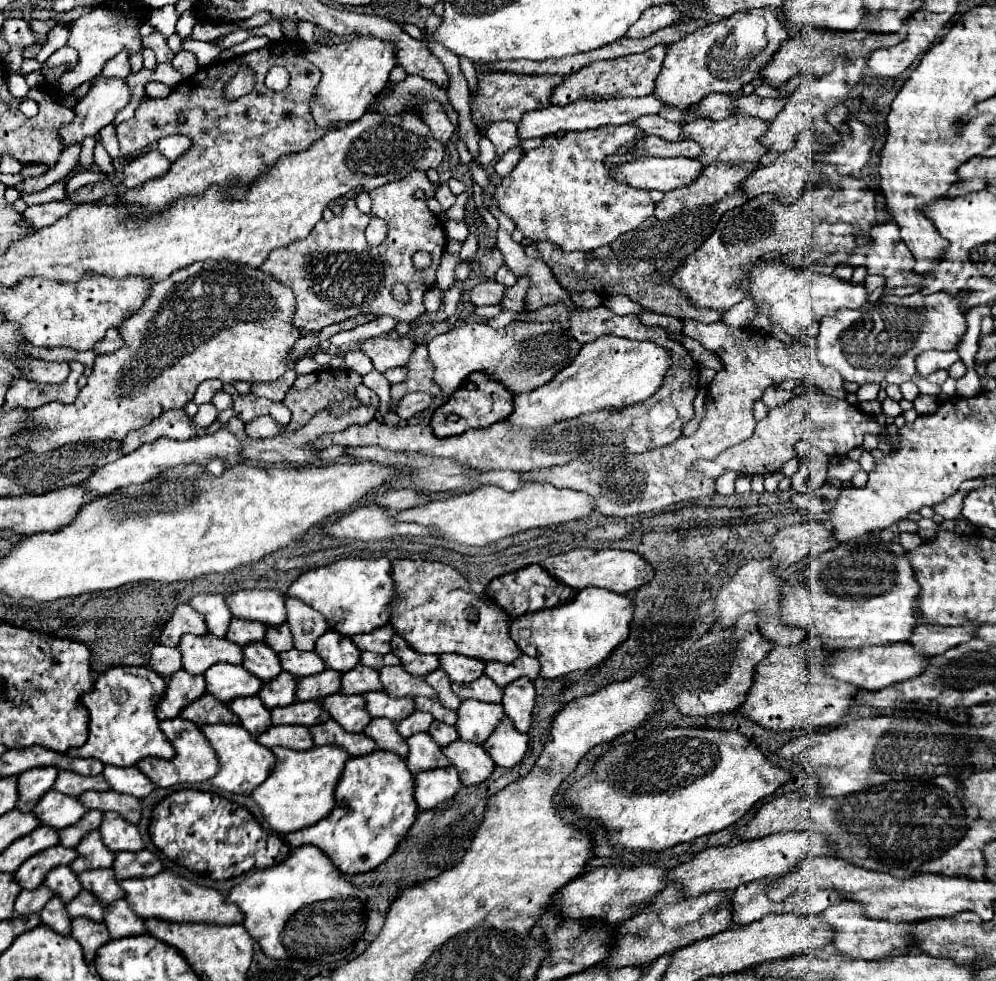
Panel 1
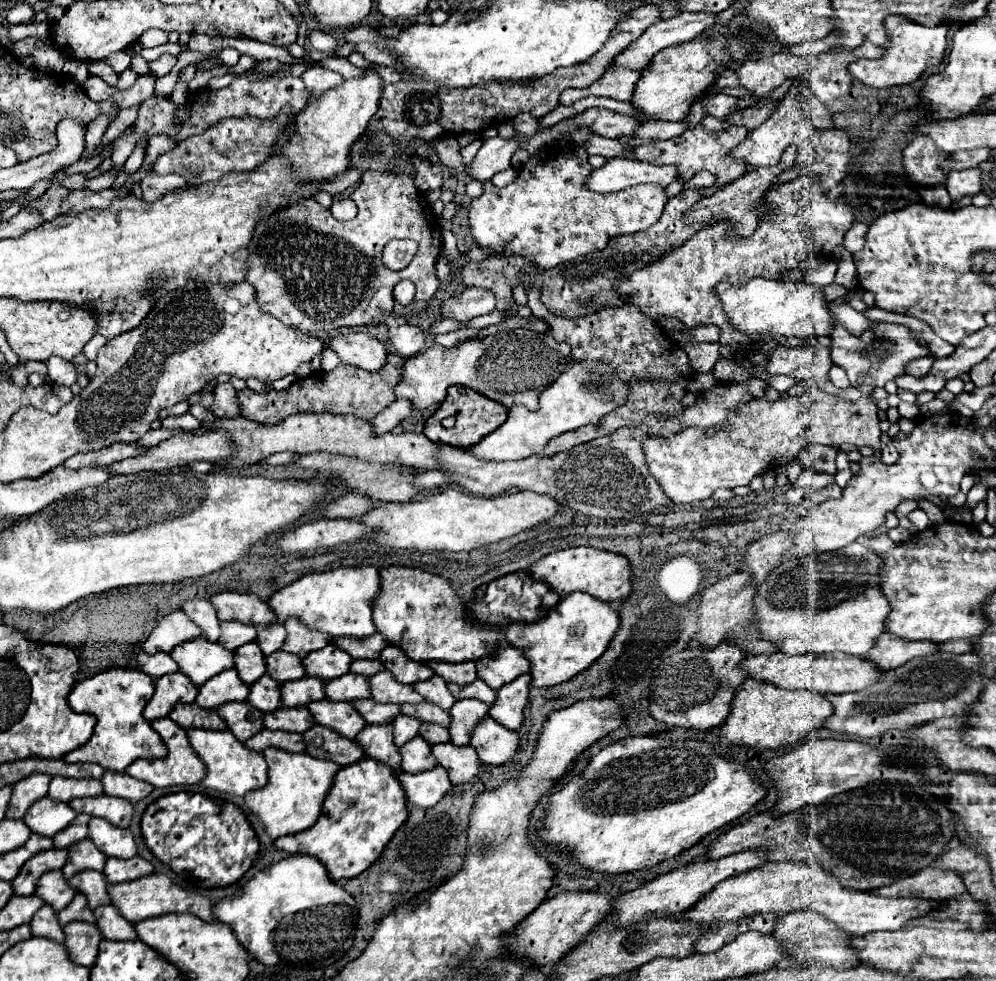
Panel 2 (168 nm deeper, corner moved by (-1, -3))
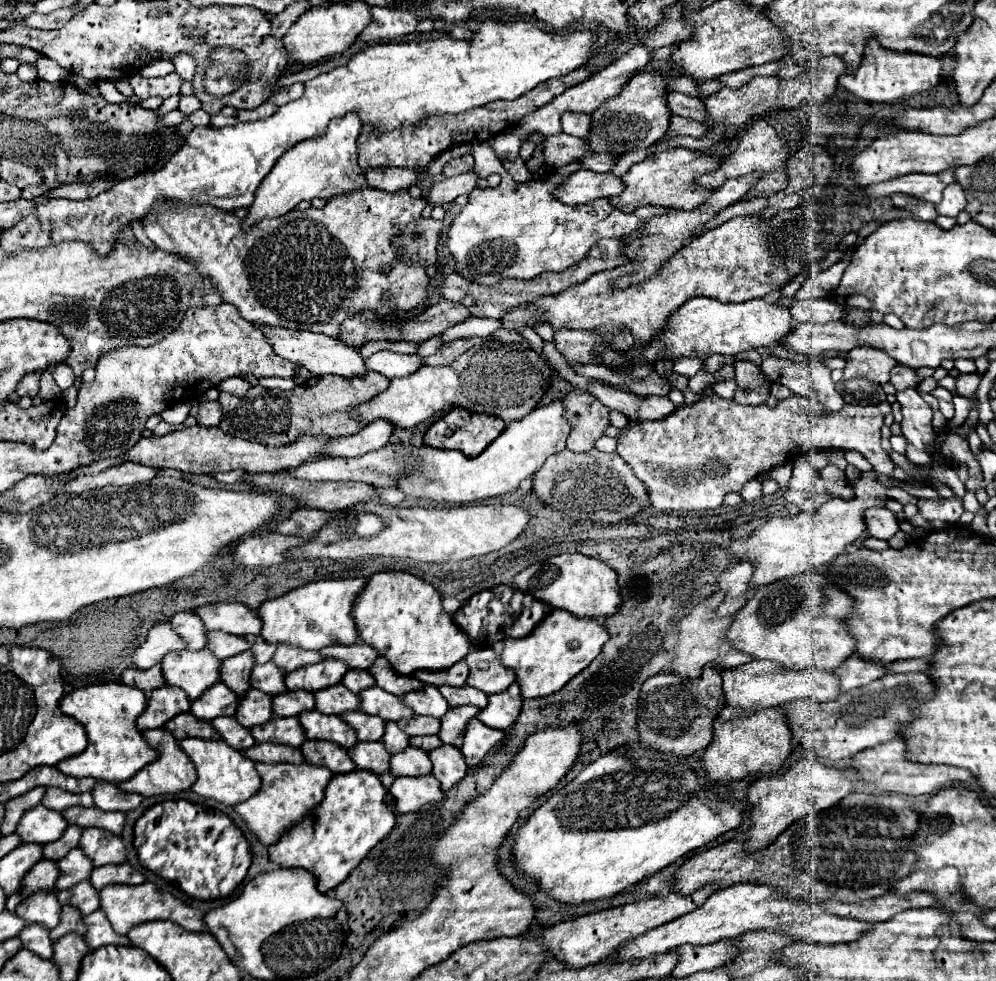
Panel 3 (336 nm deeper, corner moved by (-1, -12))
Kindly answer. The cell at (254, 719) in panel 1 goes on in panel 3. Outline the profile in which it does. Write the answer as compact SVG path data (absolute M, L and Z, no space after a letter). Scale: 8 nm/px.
M228 716L214 718L214 720L212 720L212 726L220 732L222 740L224 740L228 746L232 746L232 748L236 748L236 750L240 750L240 752L242 752L242 750L248 750L250 746L256 744L254 738L252 738L252 734L250 734L250 730L244 728L236 718L228 718Z

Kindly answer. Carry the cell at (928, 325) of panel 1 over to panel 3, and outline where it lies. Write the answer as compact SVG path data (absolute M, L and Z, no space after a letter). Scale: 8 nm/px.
M868 346L850 350L846 356L846 368L844 368L844 380L852 380L852 378L862 378L866 384L858 386L858 392L848 390L844 392L842 388L838 388L838 392L842 394L842 398L848 404L856 404L864 398L864 390L868 396L872 396L874 390L874 404L880 404L886 400L886 394L882 390L882 386L888 382L890 378L890 370L896 366L896 360L892 360L886 352L882 350L874 350Z

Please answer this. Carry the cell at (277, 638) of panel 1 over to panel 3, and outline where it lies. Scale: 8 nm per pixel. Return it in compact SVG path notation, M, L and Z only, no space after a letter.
M258 638L254 644L252 644L252 654L254 654L254 662L256 664L264 664L264 662L270 662L272 656L274 656L274 650L276 650L276 644L268 644L264 642L262 638Z

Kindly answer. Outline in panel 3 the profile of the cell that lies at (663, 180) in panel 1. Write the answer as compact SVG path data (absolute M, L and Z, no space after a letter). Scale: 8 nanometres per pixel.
M576 170L564 184L556 188L554 196L564 204L586 204L598 198L612 198L624 190L624 184L614 174L598 174L590 170Z

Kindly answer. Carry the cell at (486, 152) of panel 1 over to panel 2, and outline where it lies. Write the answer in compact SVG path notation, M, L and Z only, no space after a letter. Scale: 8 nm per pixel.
M476 139L476 141L472 141L468 147L464 147L462 149L462 161L468 165L468 163L472 163L472 159L476 157L476 153L478 153L478 149L482 147L482 139Z

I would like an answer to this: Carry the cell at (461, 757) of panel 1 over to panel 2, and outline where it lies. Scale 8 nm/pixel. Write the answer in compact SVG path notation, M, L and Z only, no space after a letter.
M440 743L432 747L438 763L448 771L454 785L468 783L480 773L480 759L472 747L458 747L452 743Z

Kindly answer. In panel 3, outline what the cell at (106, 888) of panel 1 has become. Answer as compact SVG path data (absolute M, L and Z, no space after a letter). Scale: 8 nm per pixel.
M80 882L74 888L62 890L62 892L56 890L56 898L60 900L60 904L72 904L74 908L78 908L82 916L92 914L94 910L100 908L98 892L92 888L90 882Z

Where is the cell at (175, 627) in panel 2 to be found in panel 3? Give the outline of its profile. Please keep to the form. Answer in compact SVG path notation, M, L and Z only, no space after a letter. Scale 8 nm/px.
M162 622L162 624L156 624L148 632L146 642L134 652L132 664L140 670L146 670L146 668L152 668L154 664L158 664L164 654L184 650L184 648L186 648L186 644L182 642L182 638L176 636L176 632L170 628L168 622Z

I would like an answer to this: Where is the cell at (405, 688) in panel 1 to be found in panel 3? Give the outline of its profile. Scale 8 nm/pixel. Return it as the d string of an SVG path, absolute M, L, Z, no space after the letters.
M372 686L360 692L360 710L372 716L380 716L384 722L398 722L402 718L412 718L412 710L394 694Z

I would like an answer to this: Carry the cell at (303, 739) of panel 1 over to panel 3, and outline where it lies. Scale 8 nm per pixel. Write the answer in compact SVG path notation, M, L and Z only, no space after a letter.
M254 744L252 748L244 750L244 756L248 756L254 762L266 762L266 764L302 764L304 756L300 752L300 748L294 746L284 746L284 744Z

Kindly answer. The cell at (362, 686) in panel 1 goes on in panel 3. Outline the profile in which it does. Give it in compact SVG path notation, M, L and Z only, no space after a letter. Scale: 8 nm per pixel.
M336 684L326 690L318 690L314 696L316 696L314 708L322 714L344 714L348 710L360 708L360 698L342 684Z

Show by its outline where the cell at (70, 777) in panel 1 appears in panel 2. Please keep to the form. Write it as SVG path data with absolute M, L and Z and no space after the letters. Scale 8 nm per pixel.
M54 777L48 791L52 799L64 801L64 803L76 797L94 797L102 793L104 789L98 779L70 779L70 777Z

